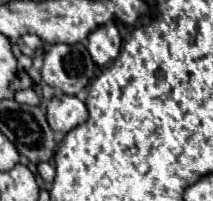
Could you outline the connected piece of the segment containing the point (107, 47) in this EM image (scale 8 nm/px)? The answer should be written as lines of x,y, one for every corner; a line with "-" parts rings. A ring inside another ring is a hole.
107,22
89,34
87,50
99,66
105,66
111,60
115,60
119,56
119,48
121,48
121,34
115,22

